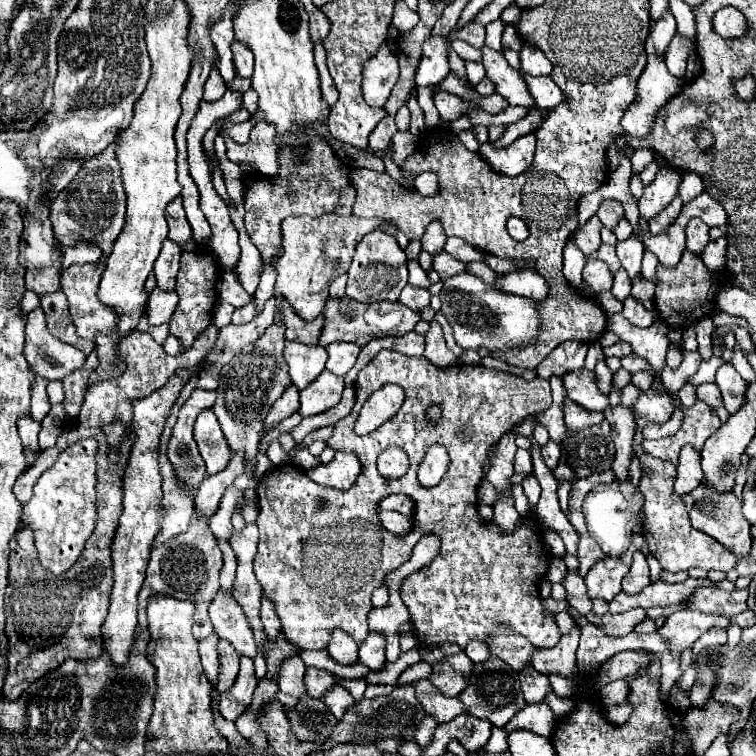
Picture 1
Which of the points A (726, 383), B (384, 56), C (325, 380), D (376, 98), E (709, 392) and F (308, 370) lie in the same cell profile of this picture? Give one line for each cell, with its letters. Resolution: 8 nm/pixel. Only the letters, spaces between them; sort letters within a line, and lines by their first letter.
A
B D
C
E
F

